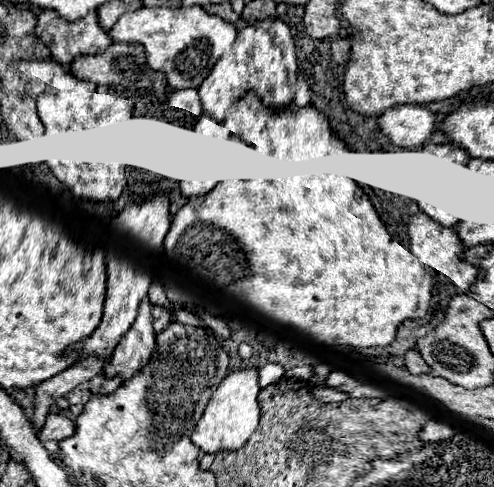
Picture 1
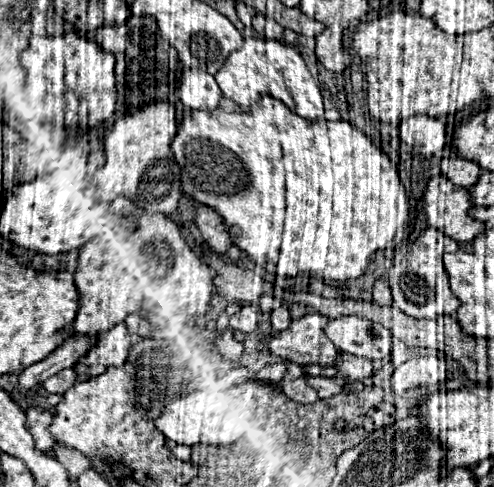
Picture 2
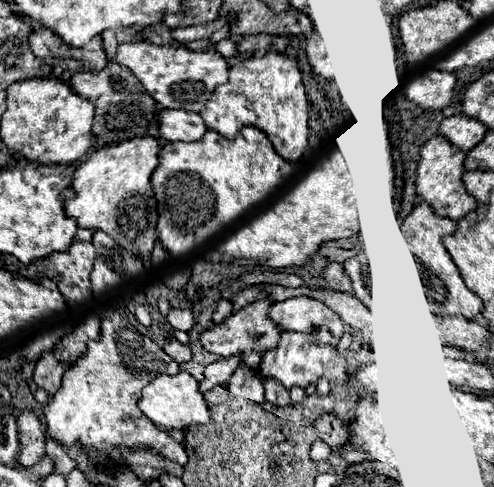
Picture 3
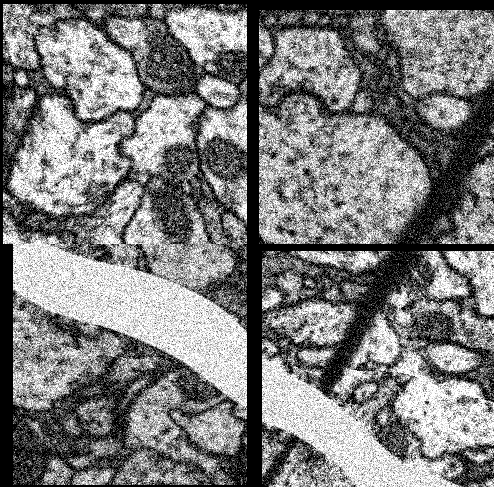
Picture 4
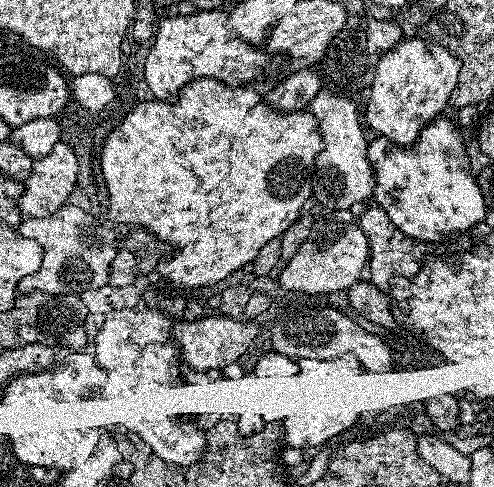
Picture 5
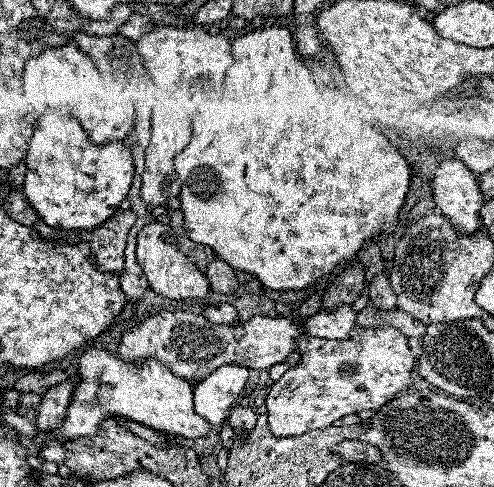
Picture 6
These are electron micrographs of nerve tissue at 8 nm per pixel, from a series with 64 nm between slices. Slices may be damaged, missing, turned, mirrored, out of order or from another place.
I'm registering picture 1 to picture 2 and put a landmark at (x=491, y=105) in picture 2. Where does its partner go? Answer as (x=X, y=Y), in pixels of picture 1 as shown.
(x=476, y=89)

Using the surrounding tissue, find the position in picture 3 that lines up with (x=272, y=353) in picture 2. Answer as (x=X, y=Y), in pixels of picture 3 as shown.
(x=217, y=350)

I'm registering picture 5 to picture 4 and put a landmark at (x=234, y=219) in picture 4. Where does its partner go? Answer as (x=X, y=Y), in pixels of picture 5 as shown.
(x=271, y=241)

